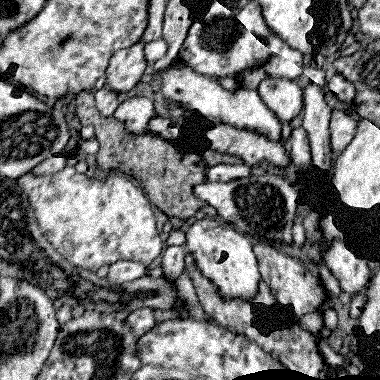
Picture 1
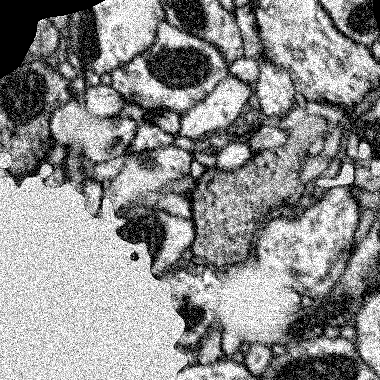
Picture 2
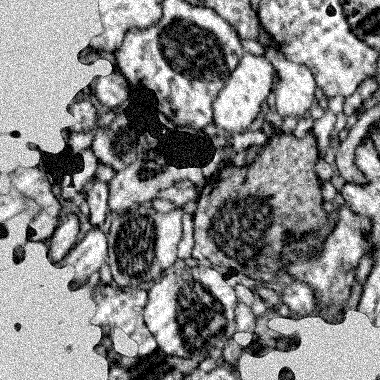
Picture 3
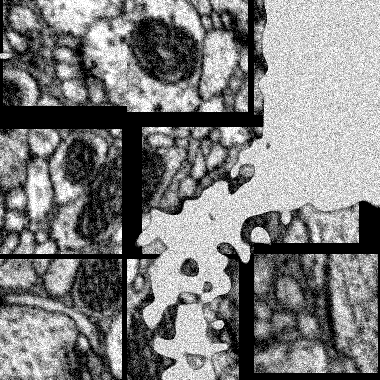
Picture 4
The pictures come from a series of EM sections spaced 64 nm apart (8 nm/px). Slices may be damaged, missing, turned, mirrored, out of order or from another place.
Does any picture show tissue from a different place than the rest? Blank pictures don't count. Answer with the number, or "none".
none

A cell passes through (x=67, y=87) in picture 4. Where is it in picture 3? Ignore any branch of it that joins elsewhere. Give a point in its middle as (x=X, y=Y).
(x=112, y=90)

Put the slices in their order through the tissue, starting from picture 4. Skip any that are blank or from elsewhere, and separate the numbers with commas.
4, 3, 2, 1

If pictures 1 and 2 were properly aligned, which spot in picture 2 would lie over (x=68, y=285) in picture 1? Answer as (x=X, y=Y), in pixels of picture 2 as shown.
(x=340, y=305)

